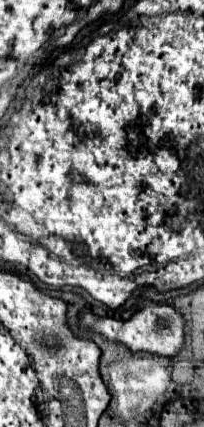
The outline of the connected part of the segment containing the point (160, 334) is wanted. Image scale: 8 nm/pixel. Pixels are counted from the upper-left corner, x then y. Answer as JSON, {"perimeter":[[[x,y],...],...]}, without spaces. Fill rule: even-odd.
{"perimeter":[[[147,299],[141,301],[141,309],[129,321],[103,319],[103,317],[95,317],[93,313],[83,313],[83,317],[81,317],[83,329],[93,329],[111,341],[121,341],[131,351],[149,351],[149,353],[159,353],[165,357],[177,355],[179,349],[183,347],[183,337],[185,337],[183,323],[185,323],[185,319],[179,311],[175,311],[173,307],[169,307],[165,303],[153,303]]]}

